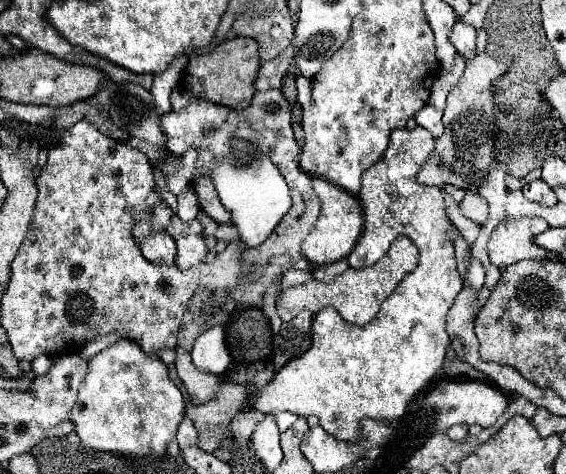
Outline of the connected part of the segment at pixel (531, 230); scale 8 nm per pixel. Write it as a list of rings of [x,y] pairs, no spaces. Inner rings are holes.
[[[541,218],[525,220],[521,228],[495,228],[489,240],[489,258],[495,266],[507,268],[525,258],[545,258],[547,250],[533,244],[533,238],[547,230],[549,224]]]

